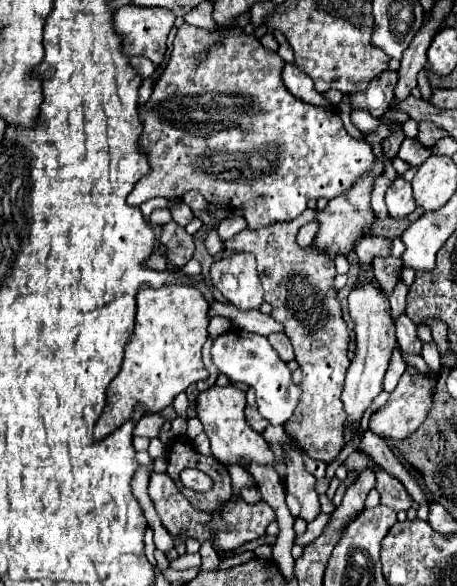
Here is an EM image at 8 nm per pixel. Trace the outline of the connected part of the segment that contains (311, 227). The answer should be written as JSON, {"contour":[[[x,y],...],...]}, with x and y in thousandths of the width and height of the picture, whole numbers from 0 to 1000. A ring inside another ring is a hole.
{"contour":[[[691,375],[665,382],[665,386],[656,389],[656,396],[652,396],[652,416],[656,416],[661,423],[678,420],[678,416],[687,413],[687,406],[691,406],[691,396],[696,396],[696,379],[691,379]]]}

